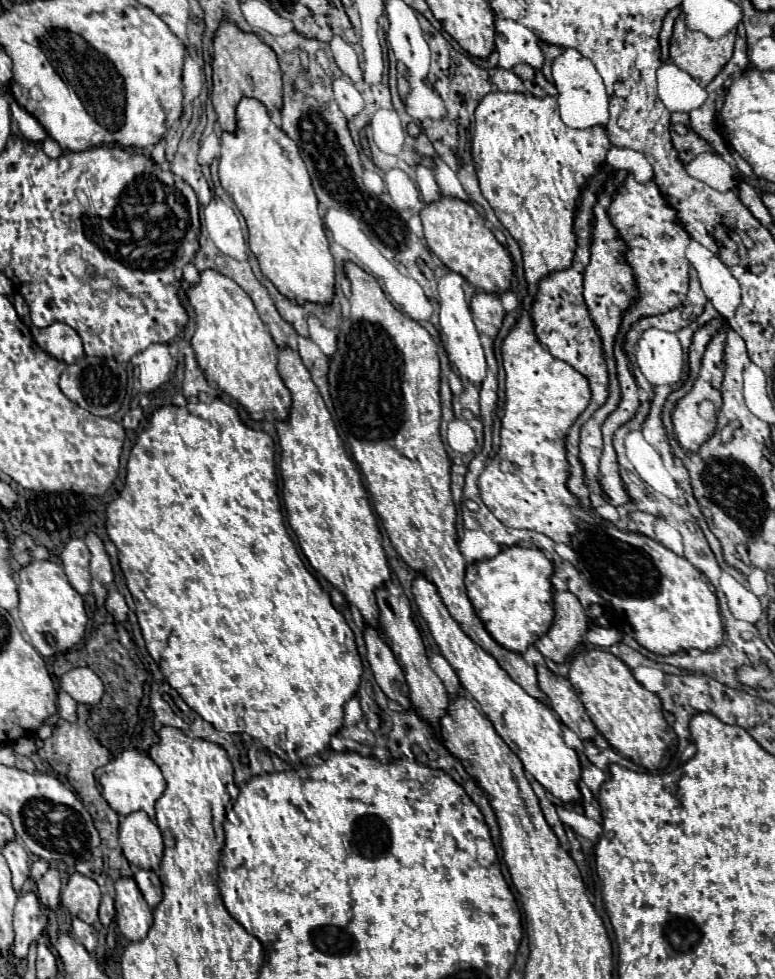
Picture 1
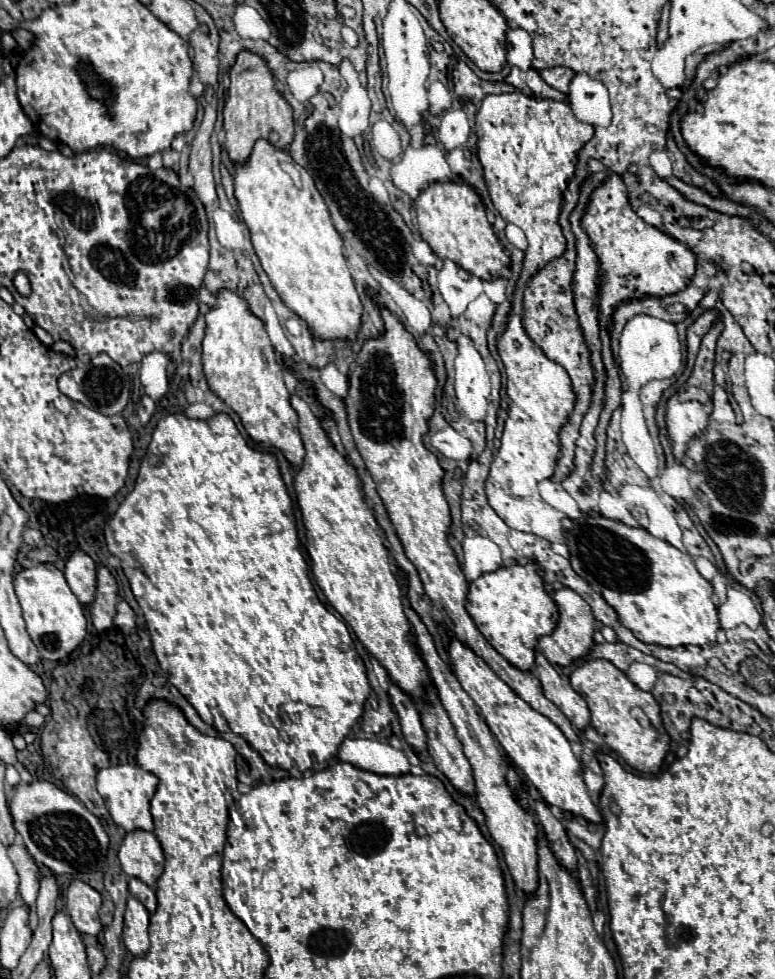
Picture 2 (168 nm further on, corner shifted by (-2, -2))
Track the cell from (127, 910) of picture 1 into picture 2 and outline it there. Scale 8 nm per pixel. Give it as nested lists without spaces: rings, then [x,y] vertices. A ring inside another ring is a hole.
[[[135,897],[127,899],[127,911],[125,911],[125,927],[123,927],[123,943],[125,947],[135,955],[141,957],[149,949],[149,911],[141,901]]]

